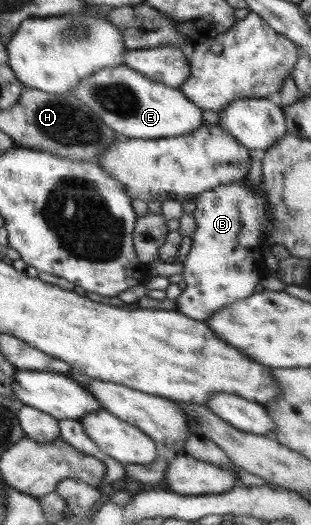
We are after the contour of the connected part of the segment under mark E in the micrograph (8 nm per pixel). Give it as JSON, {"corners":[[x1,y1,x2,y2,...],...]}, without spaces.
{"corners":[[125,65,106,67,95,74,89,74,87,78,81,79,79,85,70,94,90,107,95,114,100,116,101,121,104,121,104,125,125,139,168,138,188,134,190,131,205,125,202,109,193,104,189,98,183,96,179,89,157,83]]}

